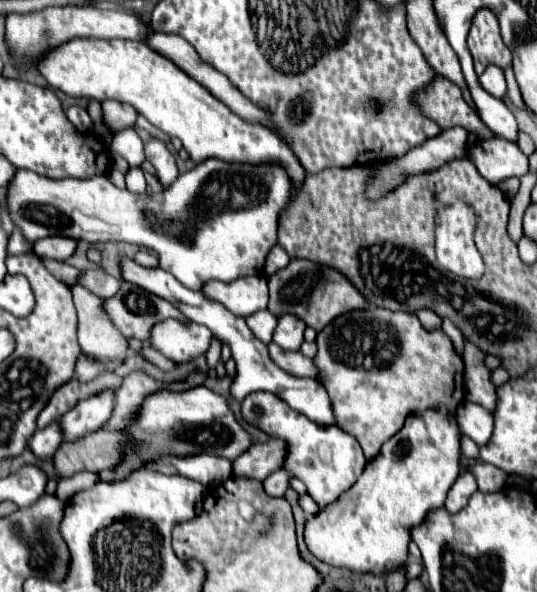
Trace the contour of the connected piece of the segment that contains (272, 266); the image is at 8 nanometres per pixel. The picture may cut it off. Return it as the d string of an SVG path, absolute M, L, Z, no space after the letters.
M275 245L271 249L271 253L267 255L267 261L265 261L265 273L267 273L267 277L271 277L277 269L283 269L287 263L289 263L289 255L285 253L283 247Z

